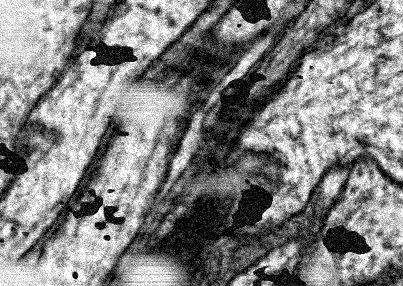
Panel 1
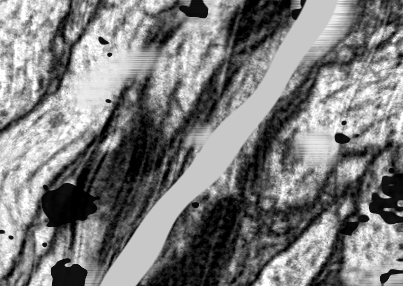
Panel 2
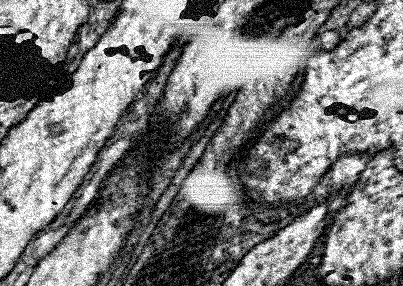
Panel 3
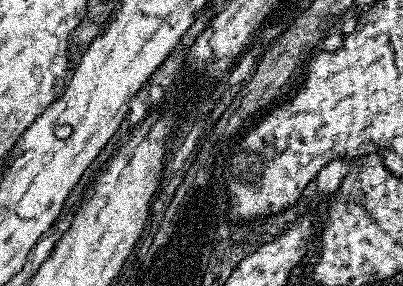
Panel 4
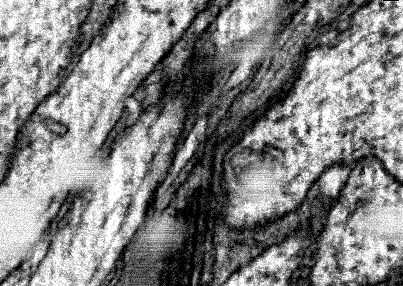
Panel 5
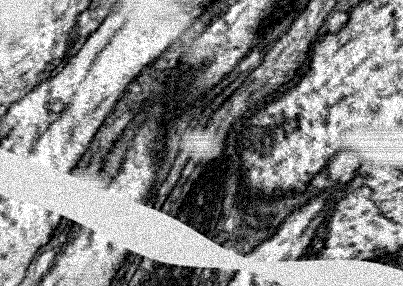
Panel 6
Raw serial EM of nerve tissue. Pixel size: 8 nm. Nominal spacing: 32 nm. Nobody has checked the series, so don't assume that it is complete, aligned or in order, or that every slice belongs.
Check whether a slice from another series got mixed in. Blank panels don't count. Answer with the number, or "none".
none

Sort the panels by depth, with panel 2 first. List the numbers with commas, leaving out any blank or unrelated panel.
2, 3, 6, 4, 5, 1

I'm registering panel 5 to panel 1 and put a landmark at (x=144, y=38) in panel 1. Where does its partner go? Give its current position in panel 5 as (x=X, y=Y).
(x=144, y=40)

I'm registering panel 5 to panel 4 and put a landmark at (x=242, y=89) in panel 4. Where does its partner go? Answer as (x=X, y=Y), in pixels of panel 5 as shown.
(x=242, y=90)

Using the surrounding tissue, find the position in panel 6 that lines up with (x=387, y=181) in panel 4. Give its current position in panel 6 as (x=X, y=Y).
(x=397, y=179)

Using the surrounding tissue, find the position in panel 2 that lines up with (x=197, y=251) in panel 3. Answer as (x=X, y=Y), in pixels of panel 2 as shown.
(x=209, y=263)

